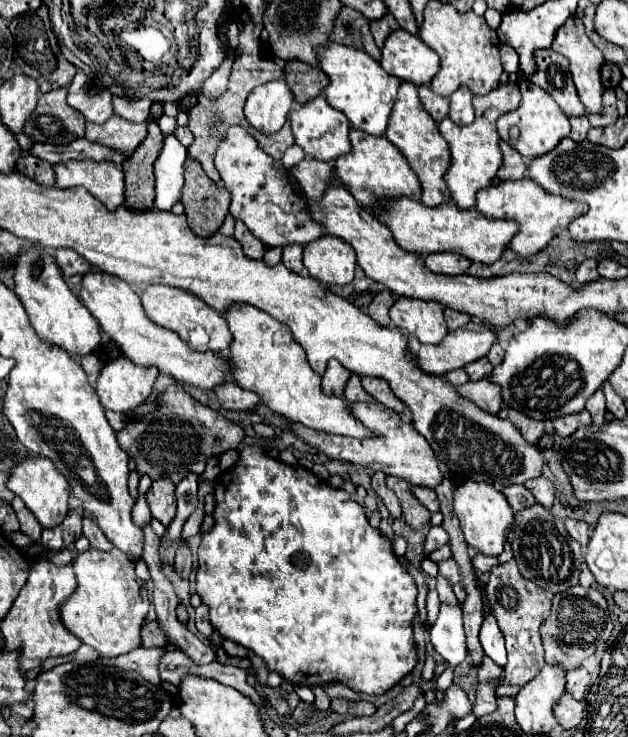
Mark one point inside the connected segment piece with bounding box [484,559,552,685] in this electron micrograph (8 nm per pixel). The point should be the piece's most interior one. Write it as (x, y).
(519, 606)

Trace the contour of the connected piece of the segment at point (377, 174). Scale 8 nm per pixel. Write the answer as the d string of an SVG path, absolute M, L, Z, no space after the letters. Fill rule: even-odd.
M350 129L350 143L352 151L348 155L342 155L336 159L334 171L336 177L350 187L350 193L356 197L356 201L366 209L376 199L384 197L414 197L418 199L422 189L416 173L410 169L404 155L386 139L386 137L374 137L370 133L364 133L360 129Z

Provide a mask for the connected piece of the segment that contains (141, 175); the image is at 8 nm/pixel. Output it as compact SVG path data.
M154 119L148 121L148 137L122 163L126 183L126 205L132 209L150 209L154 205L154 171L152 165L164 145L164 135Z

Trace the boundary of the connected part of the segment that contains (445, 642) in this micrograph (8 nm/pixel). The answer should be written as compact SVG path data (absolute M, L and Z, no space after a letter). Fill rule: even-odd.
M440 607L440 615L436 623L430 627L430 641L434 649L448 661L449 670L445 670L436 678L436 690L428 689L428 703L436 697L437 689L447 689L453 682L454 667L464 661L466 655L466 637L462 629L462 607Z

